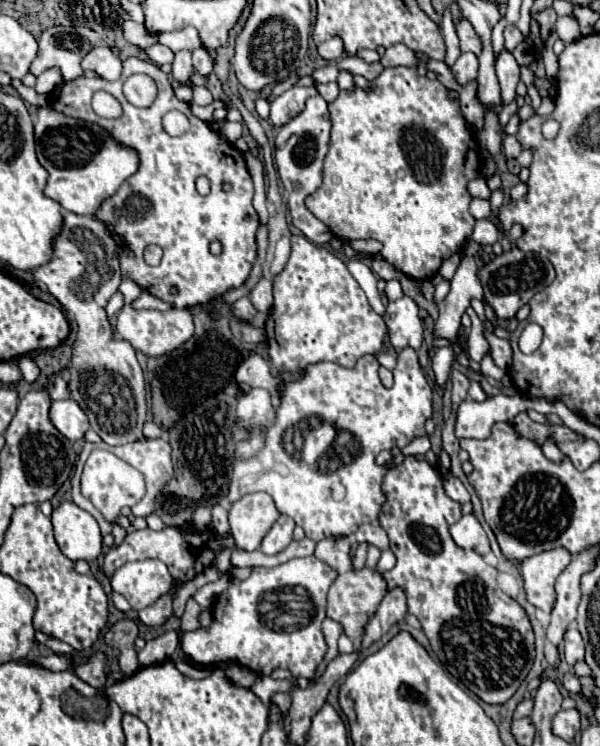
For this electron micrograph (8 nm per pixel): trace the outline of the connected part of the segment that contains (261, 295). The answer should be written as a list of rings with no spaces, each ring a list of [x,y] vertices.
[[[261,277],[261,281],[255,285],[255,289],[249,293],[249,299],[253,303],[253,307],[267,315],[271,311],[271,303],[273,303],[273,295],[271,295],[271,281]]]

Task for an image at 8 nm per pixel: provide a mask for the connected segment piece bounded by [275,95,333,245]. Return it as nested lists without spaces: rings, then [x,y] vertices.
[[[315,95],[307,99],[305,109],[295,119],[285,123],[275,137],[275,163],[277,163],[277,173],[287,191],[291,223],[315,245],[327,245],[329,239],[333,237],[330,229],[305,209],[305,197],[311,195],[321,185],[321,169],[329,145],[329,131],[331,131],[331,119],[329,119],[327,103],[321,95]]]

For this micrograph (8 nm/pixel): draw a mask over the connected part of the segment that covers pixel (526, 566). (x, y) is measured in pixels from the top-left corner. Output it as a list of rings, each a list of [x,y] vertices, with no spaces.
[[[559,547],[533,555],[519,565],[525,581],[527,601],[531,605],[543,609],[545,613],[551,613],[551,607],[555,605],[555,579],[569,565],[569,561],[569,551]]]

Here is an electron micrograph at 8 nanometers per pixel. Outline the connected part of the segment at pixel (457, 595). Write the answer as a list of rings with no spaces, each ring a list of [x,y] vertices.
[[[407,457],[399,467],[387,471],[383,491],[387,493],[387,503],[381,509],[379,523],[389,535],[391,551],[397,557],[395,567],[383,573],[389,589],[401,585],[407,591],[409,613],[419,619],[435,655],[461,685],[485,703],[497,705],[509,701],[527,677],[535,659],[535,637],[525,609],[497,587],[495,567],[487,565],[475,551],[465,551],[455,545],[449,533],[449,523],[461,519],[461,505],[445,495],[437,469],[427,461]]]

